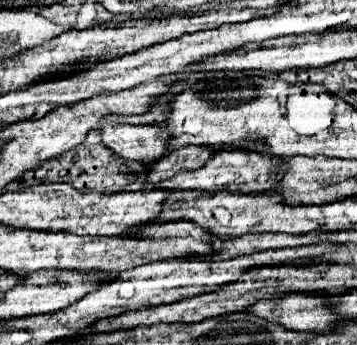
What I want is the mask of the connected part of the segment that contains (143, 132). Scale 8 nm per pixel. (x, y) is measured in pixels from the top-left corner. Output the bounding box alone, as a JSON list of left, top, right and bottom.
[101,125,169,163]

